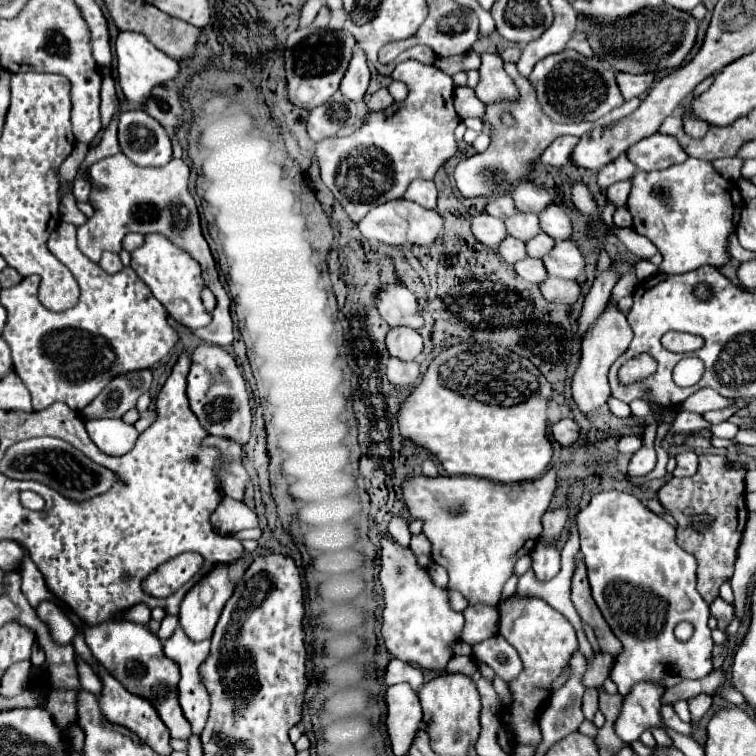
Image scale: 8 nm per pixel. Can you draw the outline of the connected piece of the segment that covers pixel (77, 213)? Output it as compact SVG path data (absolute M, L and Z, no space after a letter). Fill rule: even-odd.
M67 192L61 196L61 202L59 202L59 212L61 212L61 220L63 222L69 222L73 226L81 226L87 218L85 214L77 208L77 200L73 196L73 192Z

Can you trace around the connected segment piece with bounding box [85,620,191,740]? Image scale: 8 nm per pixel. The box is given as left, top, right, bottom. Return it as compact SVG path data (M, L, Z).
M123 620L123 622L105 622L103 626L85 626L85 642L93 652L93 658L125 688L133 694L147 698L165 726L171 732L171 738L187 740L191 736L191 726L187 718L183 718L179 700L177 700L177 682L179 682L179 666L163 654L161 640L143 624Z

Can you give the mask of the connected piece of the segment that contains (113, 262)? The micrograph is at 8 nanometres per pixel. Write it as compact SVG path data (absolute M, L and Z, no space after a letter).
M103 252L101 260L99 260L99 266L101 266L107 274L115 274L115 272L119 272L119 270L123 268L119 256L113 254L113 252Z

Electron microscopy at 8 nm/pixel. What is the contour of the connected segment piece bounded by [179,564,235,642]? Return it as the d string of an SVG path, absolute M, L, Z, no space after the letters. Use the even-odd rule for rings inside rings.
M215 564L183 598L179 610L179 624L185 634L199 642L213 634L219 614L227 600L233 596L235 582L229 578L229 564Z

